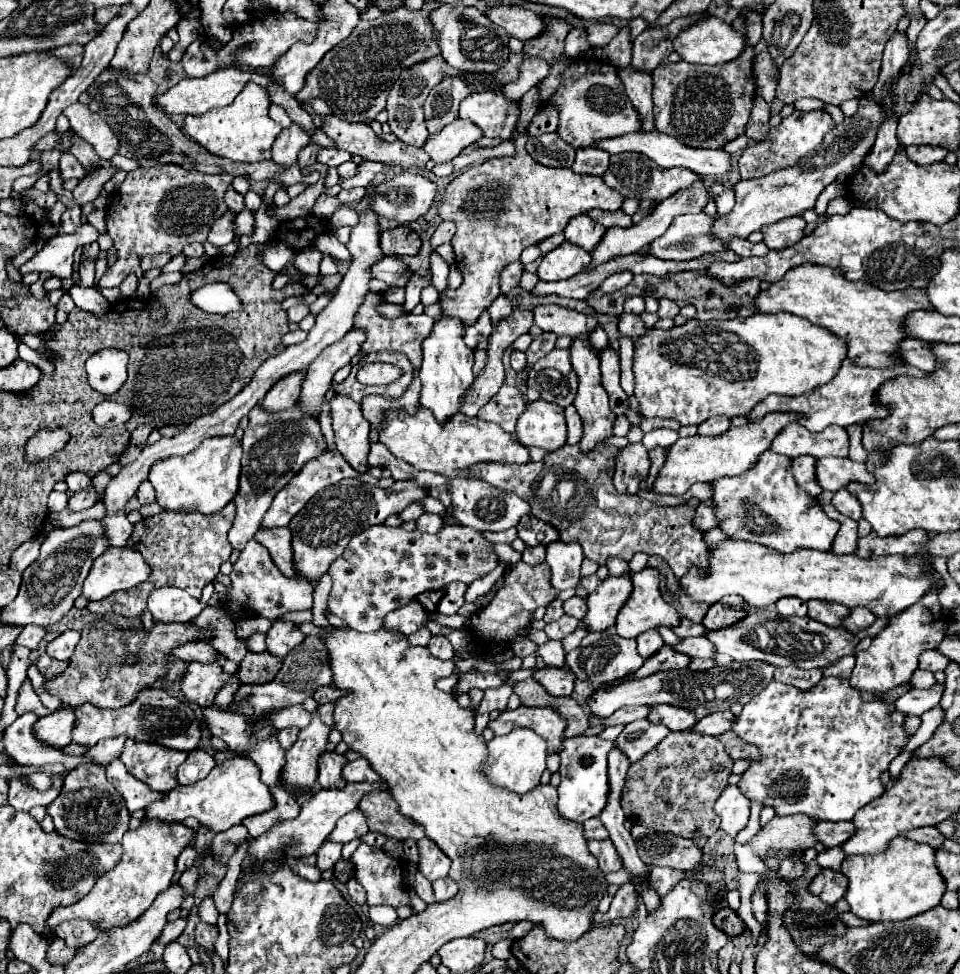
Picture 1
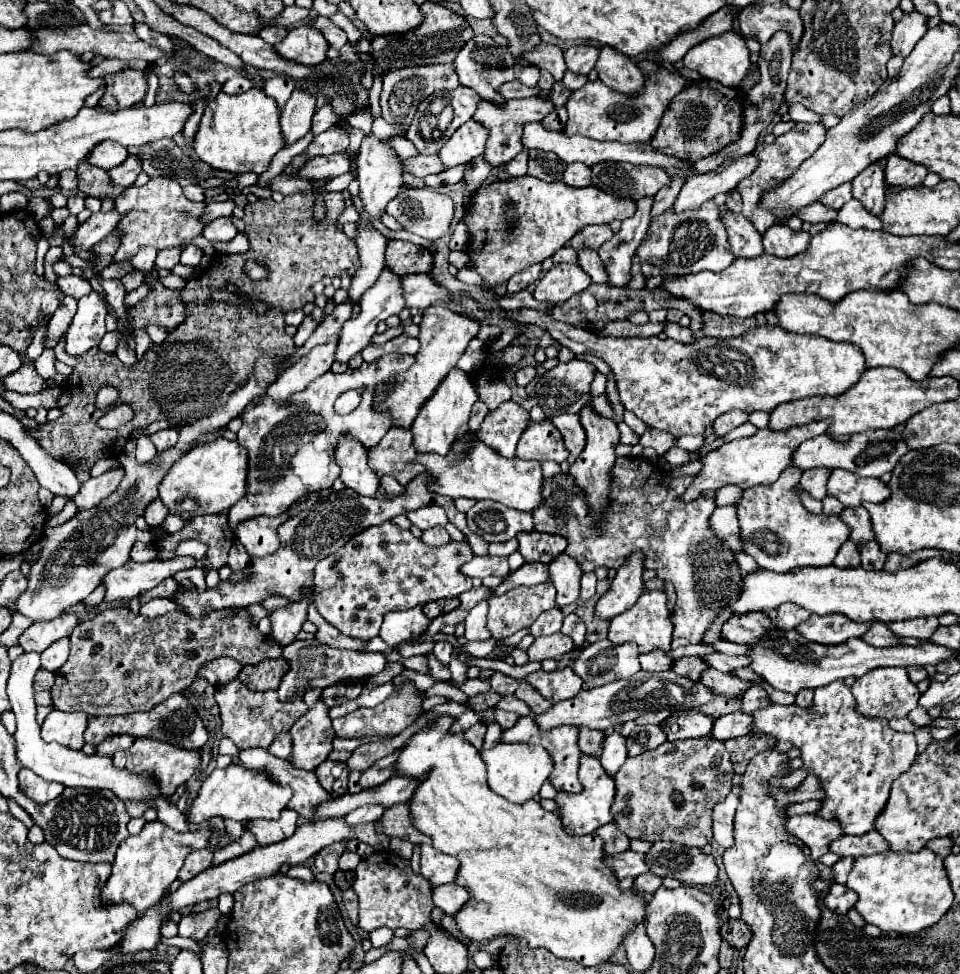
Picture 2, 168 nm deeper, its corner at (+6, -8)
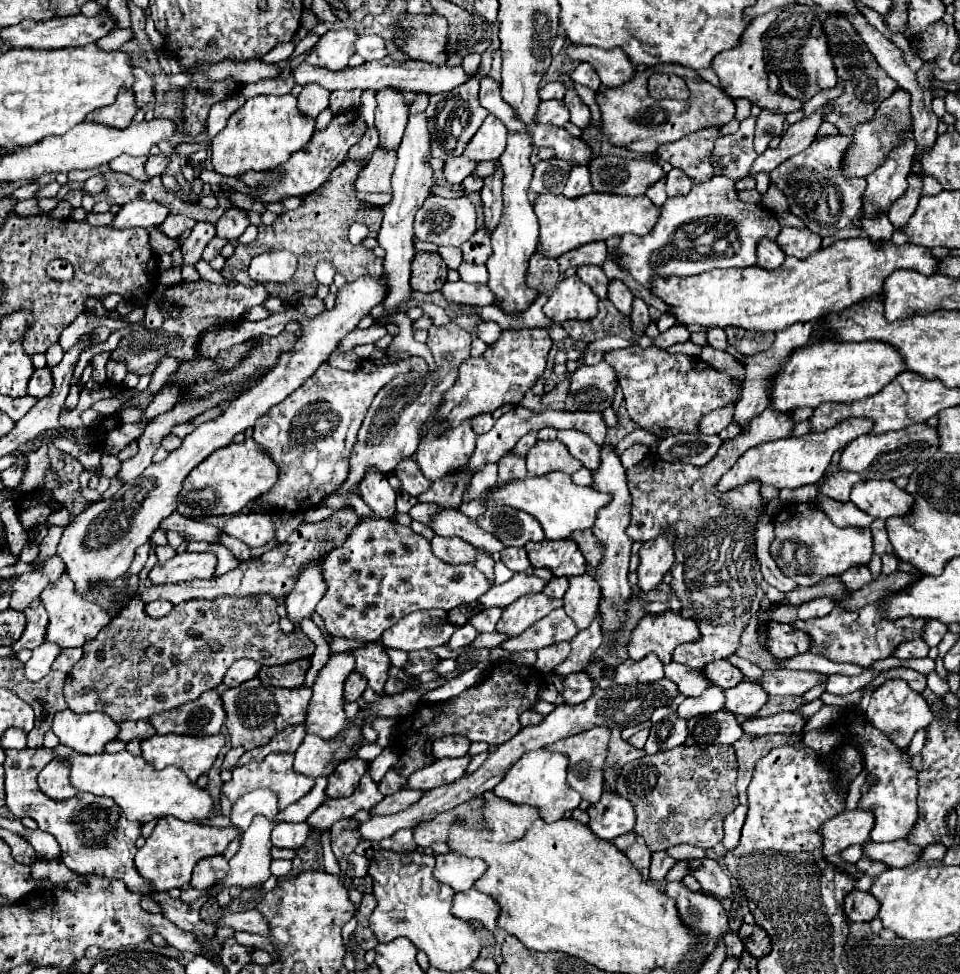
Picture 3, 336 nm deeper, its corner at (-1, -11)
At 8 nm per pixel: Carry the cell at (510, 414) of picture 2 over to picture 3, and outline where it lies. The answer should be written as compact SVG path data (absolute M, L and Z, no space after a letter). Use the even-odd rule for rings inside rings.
M513 451L505 453L505 457L501 457L501 461L497 461L499 465L499 481L497 483L505 483L509 479L523 479L527 477L527 469L525 469L525 457L515 455Z

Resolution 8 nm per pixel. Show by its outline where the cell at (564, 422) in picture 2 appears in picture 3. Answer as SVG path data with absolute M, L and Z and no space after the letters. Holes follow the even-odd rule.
M561 429L557 431L557 439L565 443L569 453L583 463L589 471L599 467L599 445L585 433L577 433L577 429Z

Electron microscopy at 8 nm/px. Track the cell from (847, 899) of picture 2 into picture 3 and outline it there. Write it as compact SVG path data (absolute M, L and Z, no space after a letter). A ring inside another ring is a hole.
M851 891L845 897L843 909L849 921L871 921L873 917L877 917L877 905L875 905L875 897L871 893L863 893L863 891Z

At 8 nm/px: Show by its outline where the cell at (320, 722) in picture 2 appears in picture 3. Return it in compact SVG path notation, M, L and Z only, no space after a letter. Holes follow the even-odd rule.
M333 653L327 665L319 671L319 677L313 685L313 697L307 709L307 719L305 719L305 731L309 735L317 735L325 741L331 741L345 729L347 717L343 713L343 681L353 669L355 669L355 659L349 653Z

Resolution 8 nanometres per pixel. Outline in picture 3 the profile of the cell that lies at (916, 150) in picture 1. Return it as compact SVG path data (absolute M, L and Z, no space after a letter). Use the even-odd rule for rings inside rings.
M911 173L907 177L907 181L909 181L907 191L897 201L893 201L893 207L889 207L889 213L887 213L891 223L895 225L895 229L905 227L905 223L913 215L919 199L921 199L921 193L923 193L923 177L917 177L917 173Z

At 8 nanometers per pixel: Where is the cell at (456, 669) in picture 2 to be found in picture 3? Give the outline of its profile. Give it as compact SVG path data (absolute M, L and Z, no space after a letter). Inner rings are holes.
M492 632L492 633L482 633L480 634L472 643L470 646L472 647L498 647L503 643L503 641L506 641L510 637L508 635L498 633L498 632Z

